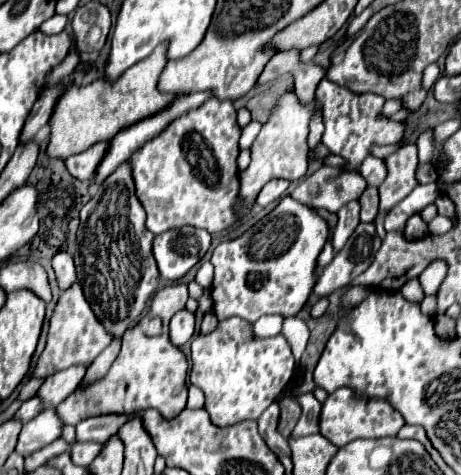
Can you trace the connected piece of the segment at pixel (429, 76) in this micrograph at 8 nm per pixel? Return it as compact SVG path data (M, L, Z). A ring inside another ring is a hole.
M430 64L430 66L424 70L424 88L430 90L432 84L434 84L438 78L440 78L440 68L438 68L438 64Z

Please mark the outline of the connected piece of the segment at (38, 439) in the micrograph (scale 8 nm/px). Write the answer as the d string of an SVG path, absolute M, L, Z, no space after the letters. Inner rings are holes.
M44 410L34 420L24 424L16 452L22 456L34 454L36 450L58 440L62 436L62 428L64 428L64 422L58 418L56 410Z

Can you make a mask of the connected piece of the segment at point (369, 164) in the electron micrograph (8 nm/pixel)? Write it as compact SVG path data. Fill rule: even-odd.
M366 156L364 162L362 162L362 166L358 168L358 172L366 178L366 182L370 186L380 186L380 182L384 180L384 174L386 174L384 160L374 158L374 156Z

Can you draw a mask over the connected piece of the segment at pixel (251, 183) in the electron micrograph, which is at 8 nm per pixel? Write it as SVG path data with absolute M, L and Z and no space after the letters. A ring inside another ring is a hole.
M288 92L280 96L276 106L270 112L270 118L262 124L260 134L256 136L252 148L250 148L250 166L240 174L240 192L238 192L238 206L236 206L236 218L242 220L250 214L258 192L262 186L272 178L284 178L284 180L300 180L306 174L306 156L308 156L308 124L314 114L314 108L302 104L294 92Z

